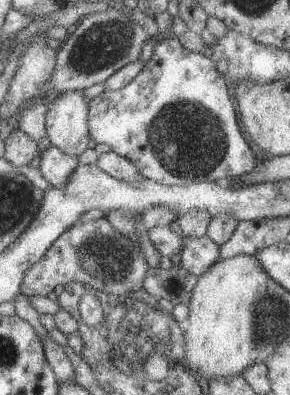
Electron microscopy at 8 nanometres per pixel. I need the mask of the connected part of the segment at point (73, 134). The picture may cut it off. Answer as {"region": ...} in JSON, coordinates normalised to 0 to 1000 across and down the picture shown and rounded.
{"region":[[[283,230],[210,238],[166,284],[172,365],[214,375],[231,390],[269,397],[300,385],[314,365],[310,263]]]}

